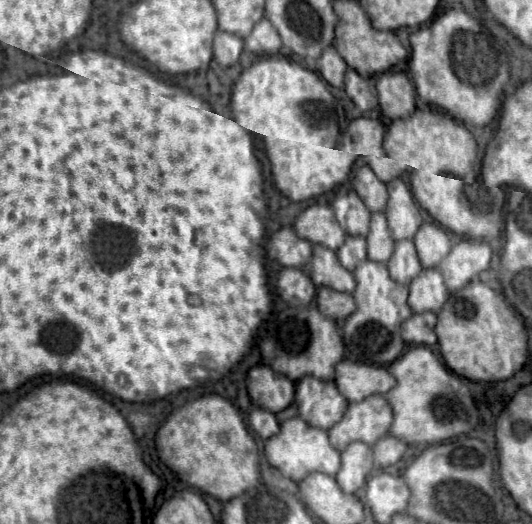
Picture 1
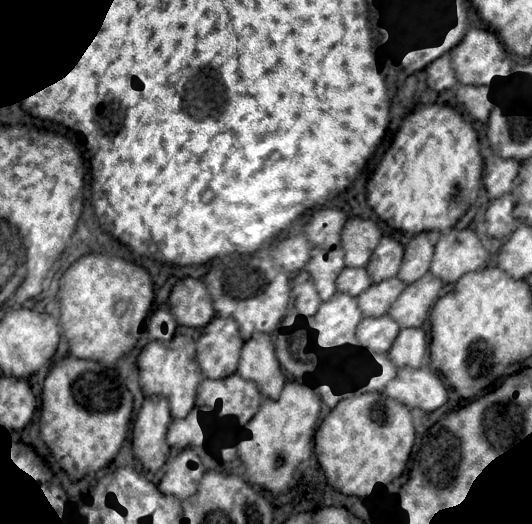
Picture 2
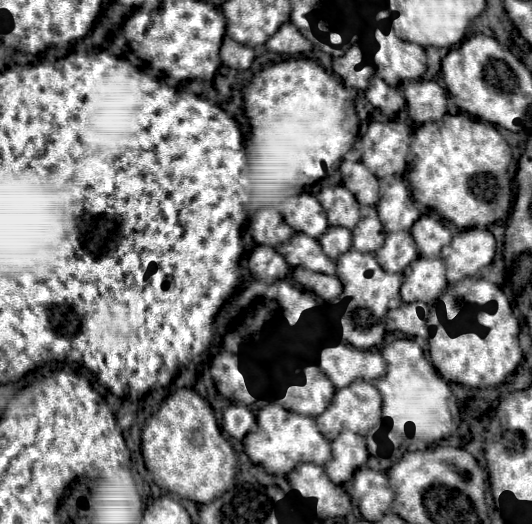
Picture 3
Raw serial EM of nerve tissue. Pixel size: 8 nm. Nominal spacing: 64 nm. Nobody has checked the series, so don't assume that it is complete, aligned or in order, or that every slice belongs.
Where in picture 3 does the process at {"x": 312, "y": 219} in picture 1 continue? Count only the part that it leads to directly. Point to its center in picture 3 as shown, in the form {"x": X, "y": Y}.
{"x": 304, "y": 215}

